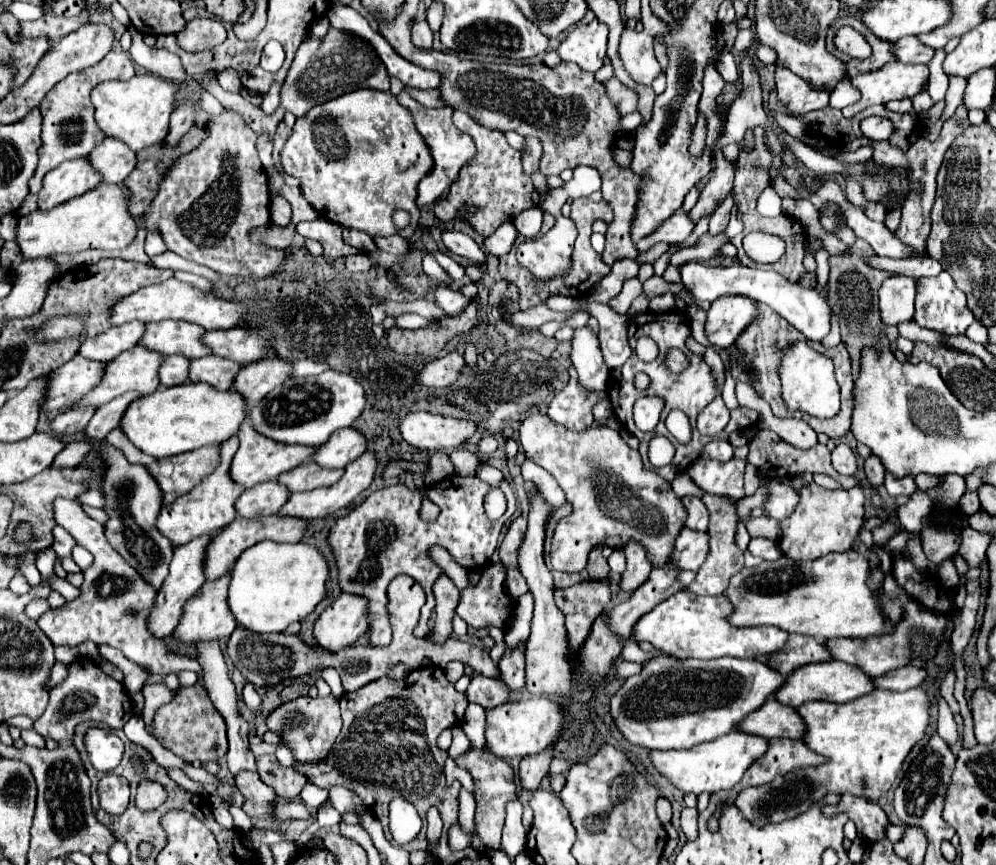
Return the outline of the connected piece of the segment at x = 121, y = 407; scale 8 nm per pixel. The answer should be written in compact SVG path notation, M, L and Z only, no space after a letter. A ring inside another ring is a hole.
M125 392L123 396L117 396L115 400L111 400L105 406L99 406L91 418L91 422L83 428L83 434L89 440L105 440L105 436L117 428L117 424L121 422L121 416L125 412L125 408L131 404L131 400L135 400L139 394L137 392Z

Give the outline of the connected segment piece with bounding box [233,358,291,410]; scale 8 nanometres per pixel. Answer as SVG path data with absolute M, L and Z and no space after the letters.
M261 360L247 364L241 368L233 380L233 390L241 392L245 400L245 410L257 404L265 394L269 394L277 384L283 384L291 376L291 362L277 360Z

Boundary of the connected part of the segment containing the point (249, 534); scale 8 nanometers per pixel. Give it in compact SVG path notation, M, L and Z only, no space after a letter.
M235 516L231 524L227 524L217 536L211 538L205 550L205 562L203 562L203 574L207 582L215 582L221 576L225 576L231 568L231 564L257 542L271 540L271 542L299 542L299 538L305 532L305 520L281 520L279 516L267 516L267 518L257 518L257 520L245 520L241 516Z

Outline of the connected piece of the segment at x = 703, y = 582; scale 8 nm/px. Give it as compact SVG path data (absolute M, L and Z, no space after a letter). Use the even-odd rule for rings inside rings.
M703 494L701 500L705 502L707 510L709 510L709 554L705 558L705 562L701 564L701 568L697 570L695 580L691 582L689 590L695 594L703 594L703 596L717 596L723 594L725 584L729 582L729 576L737 574L743 568L743 552L739 550L739 546L735 544L735 530L737 530L737 506L725 498L725 496L707 496Z

